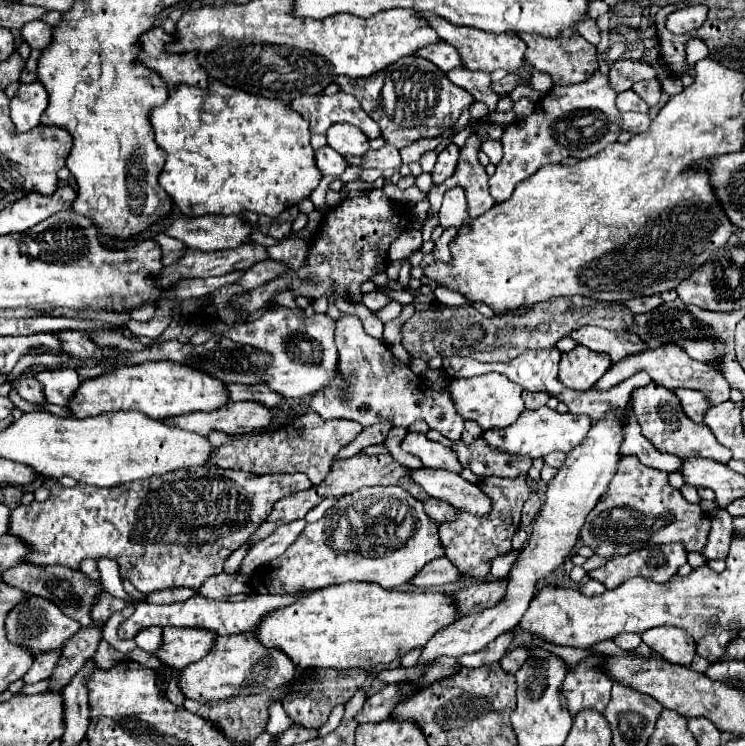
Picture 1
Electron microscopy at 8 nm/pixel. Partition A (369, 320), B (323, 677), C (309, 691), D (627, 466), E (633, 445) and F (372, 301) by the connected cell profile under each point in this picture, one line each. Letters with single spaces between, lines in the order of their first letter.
A
B C
D
E
F

